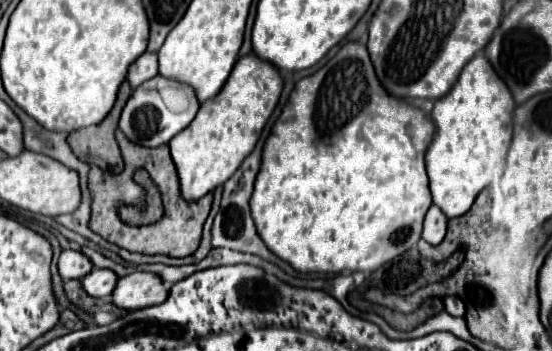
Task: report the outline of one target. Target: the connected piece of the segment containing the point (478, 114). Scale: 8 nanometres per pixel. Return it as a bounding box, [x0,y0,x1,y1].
[421,52,513,244]

